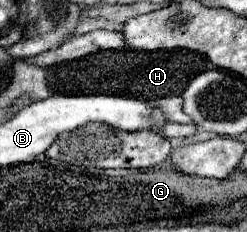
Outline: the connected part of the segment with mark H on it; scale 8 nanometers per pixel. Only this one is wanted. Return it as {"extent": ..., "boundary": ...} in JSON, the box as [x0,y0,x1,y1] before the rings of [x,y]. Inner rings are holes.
{"extent":[48,51,214,99],"boundary":[[[104,51],[96,55],[96,65],[92,59],[78,59],[48,69],[50,87],[56,93],[64,95],[92,95],[92,93],[110,93],[126,95],[136,99],[158,99],[182,95],[188,83],[202,71],[214,69],[214,65],[190,51]]]}

